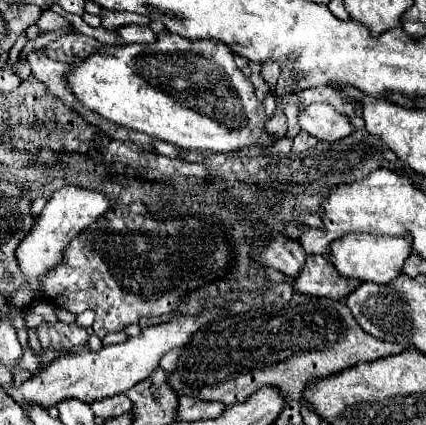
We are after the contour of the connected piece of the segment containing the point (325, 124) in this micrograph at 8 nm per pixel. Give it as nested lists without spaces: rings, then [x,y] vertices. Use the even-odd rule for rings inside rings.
[[[312,104],[302,110],[300,126],[322,142],[336,142],[354,132],[348,116],[336,112],[330,104]]]

